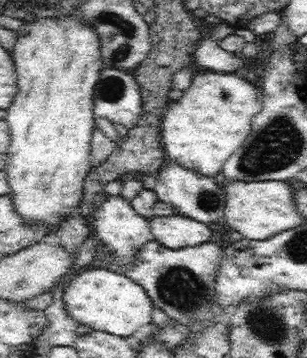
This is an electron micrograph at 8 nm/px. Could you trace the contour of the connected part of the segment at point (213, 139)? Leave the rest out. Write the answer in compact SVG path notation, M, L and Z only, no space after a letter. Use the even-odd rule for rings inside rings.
M199 71L192 75L190 87L183 95L168 105L161 118L161 142L165 154L171 161L179 163L185 169L195 170L208 177L222 172L223 165L247 138L252 127L252 118L262 108L262 95L247 78L241 78L235 73L220 73L217 71Z

